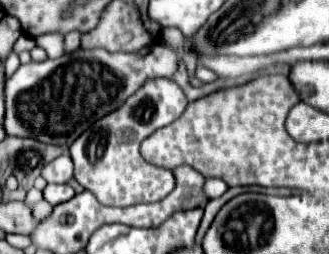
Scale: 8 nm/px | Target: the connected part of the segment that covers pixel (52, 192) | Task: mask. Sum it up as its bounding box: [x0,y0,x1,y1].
[43,185,75,205]

